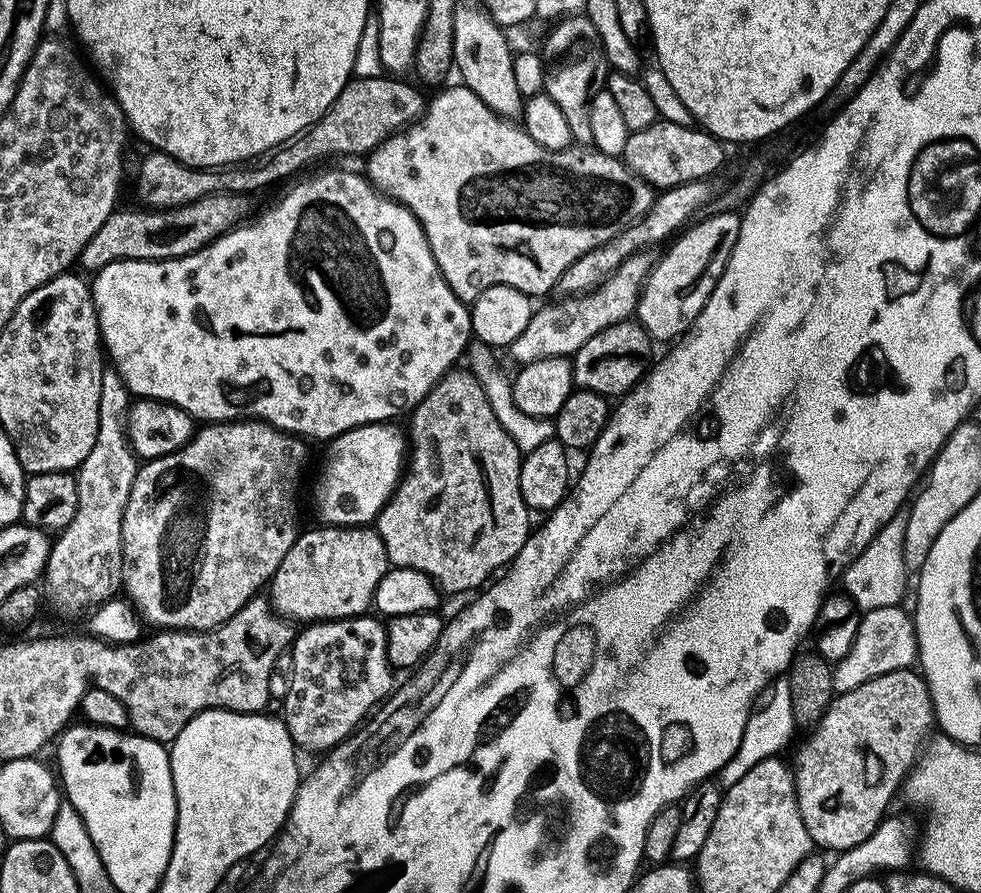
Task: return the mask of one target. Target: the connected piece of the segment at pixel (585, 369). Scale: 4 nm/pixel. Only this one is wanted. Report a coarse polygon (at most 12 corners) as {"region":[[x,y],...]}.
{"region":[[623,320],[572,357],[575,387],[619,398],[644,379],[654,341]]}

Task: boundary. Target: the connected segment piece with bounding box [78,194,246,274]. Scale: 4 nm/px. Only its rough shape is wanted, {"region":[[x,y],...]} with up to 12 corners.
{"region":[[243,196],[180,208],[121,207],[80,252],[119,260],[189,256],[245,219]]}

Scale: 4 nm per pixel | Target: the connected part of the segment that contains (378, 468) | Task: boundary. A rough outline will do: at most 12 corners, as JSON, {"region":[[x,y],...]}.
{"region":[[394,422],[327,441],[321,525],[368,526],[396,491],[408,440]]}

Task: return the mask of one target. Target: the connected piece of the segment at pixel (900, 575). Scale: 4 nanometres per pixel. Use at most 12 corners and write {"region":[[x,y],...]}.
{"region":[[907,515],[878,530],[844,569],[861,613],[895,608],[910,579]]}

